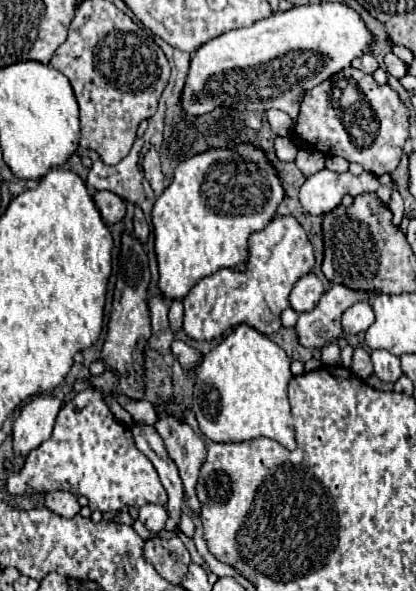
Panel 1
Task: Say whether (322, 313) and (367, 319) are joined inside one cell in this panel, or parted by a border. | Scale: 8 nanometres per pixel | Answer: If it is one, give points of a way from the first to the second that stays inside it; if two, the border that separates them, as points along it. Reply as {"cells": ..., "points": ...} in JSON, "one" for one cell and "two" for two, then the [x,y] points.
{"cells":"two","points":[[345,335],[342,329],[343,312],[345,312],[347,308],[353,306],[355,302],[360,302],[363,300],[370,301]]}

